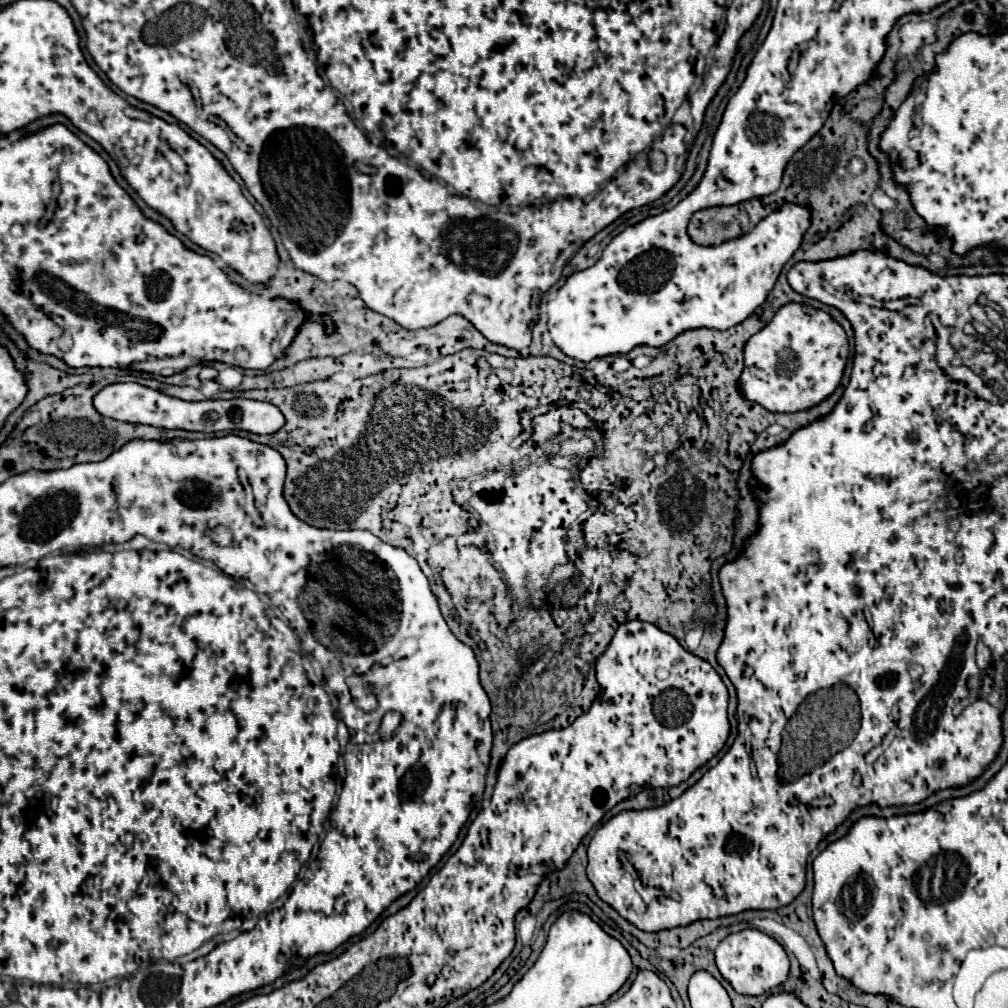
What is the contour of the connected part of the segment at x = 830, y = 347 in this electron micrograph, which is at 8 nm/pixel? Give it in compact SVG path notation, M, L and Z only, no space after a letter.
M785 304L745 346L745 370L739 386L745 396L769 412L801 412L831 396L849 358L845 330L823 310Z

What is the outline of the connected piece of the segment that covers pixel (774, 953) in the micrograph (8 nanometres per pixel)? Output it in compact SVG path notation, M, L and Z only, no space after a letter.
M747 928L747 930L725 936L715 950L715 962L717 962L717 968L723 974L723 978L729 980L731 986L739 994L759 996L775 986L783 984L789 975L789 958L785 954L783 946L775 938L771 938L765 932L755 930L755 928Z

